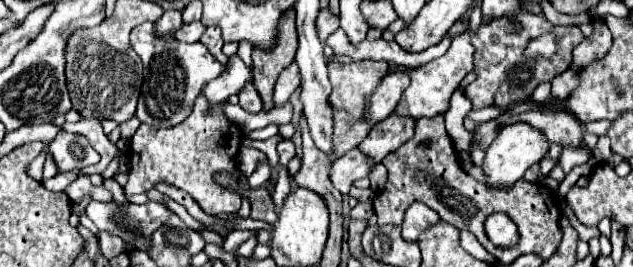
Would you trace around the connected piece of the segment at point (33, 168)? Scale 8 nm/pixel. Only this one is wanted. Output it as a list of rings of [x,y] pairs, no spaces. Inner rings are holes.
[[[44,147],[42,153],[28,165],[28,175],[30,175],[32,179],[36,179],[36,181],[42,181],[42,165],[44,165],[44,161],[46,161],[46,153],[48,153],[48,147]]]

